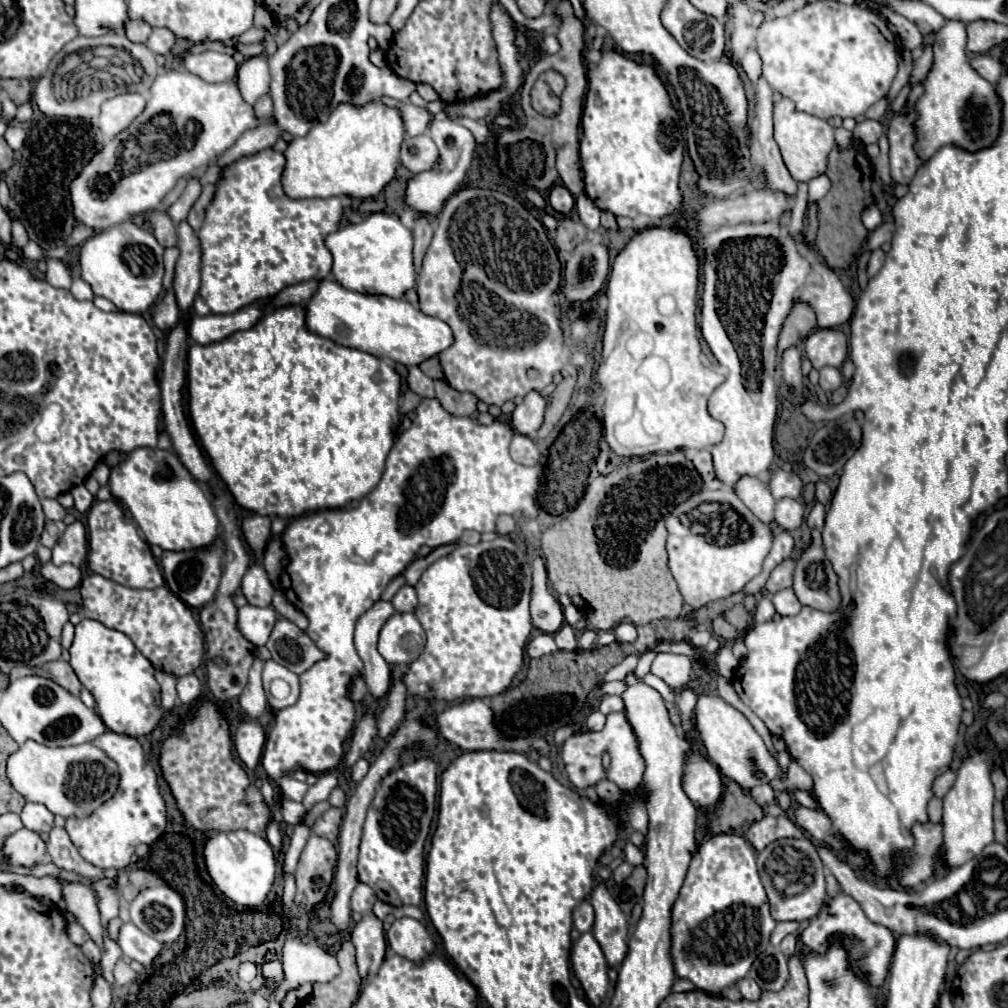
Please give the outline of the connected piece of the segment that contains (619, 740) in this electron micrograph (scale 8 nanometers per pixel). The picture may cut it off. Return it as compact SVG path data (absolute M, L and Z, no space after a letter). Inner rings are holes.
M623 712L617 714L609 714L607 716L607 726L599 732L575 732L571 738L567 738L563 742L561 748L561 760L565 764L567 770L567 778L571 780L573 786L577 786L579 790L595 786L601 780L611 780L615 782L623 792L631 792L635 788L639 788L643 772L645 772L645 760L639 754L639 748L635 748L635 740L633 740L633 730L631 724L627 722ZM609 752L611 756L611 766L605 772L603 764L601 764L601 754Z

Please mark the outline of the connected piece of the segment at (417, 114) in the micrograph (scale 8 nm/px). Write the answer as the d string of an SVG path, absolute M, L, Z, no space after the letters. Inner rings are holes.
M383 98L381 102L387 104L389 108L399 108L407 136L419 136L429 128L431 114L425 108L419 108L419 106L413 106L409 102L401 102L401 100L391 100L391 98Z

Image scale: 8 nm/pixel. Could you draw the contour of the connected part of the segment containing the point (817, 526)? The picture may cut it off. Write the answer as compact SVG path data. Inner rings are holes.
M815 502L811 512L809 512L809 516L807 516L807 526L811 530L821 530L823 528L823 520L825 520L825 506Z

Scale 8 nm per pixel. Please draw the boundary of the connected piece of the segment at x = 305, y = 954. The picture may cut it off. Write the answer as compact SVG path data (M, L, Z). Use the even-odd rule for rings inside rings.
M285 940L283 952L283 970L285 970L285 984L281 985L275 996L275 1000L281 1004L287 994L287 990L297 988L305 982L329 982L339 974L339 962L337 958L319 946L301 944L297 940Z

